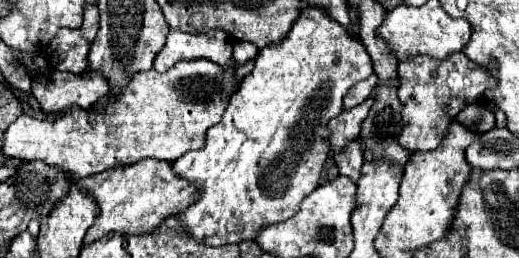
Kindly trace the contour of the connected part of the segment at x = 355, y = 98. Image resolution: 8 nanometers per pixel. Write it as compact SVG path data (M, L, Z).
M372 74L370 78L354 84L354 86L348 90L348 94L344 96L344 110L350 110L350 108L362 104L364 100L368 100L370 92L372 92L374 86L376 86L376 80L378 80L378 78Z

